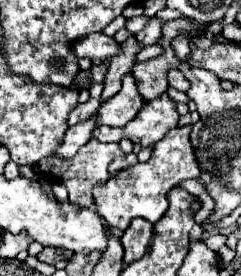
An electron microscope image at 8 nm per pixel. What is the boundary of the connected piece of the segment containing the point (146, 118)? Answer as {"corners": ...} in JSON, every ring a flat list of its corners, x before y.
{"corners":[[164,94,162,98,146,102,138,116,130,120,130,124,122,128,100,126,94,130,94,138,100,142,118,142,120,138,130,138,142,148,148,148,162,140,178,124,178,118,180,116,174,108,174,102,168,94]]}

